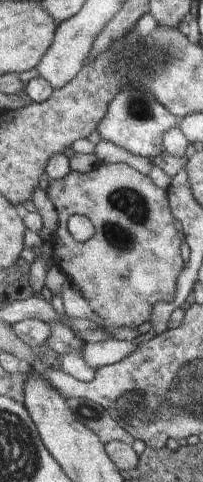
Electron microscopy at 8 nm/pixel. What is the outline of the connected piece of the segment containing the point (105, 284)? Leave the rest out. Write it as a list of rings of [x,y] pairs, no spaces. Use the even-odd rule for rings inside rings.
[[[98,162],[85,173],[71,170],[58,180],[49,177],[46,191],[57,214],[57,240],[53,244],[55,265],[78,289],[92,312],[104,324],[136,329],[150,320],[150,310],[154,304],[173,302],[176,279],[184,265],[178,251],[178,246],[182,244],[182,234],[174,228],[165,190],[158,188],[150,177],[138,173],[127,164]],[[72,214],[86,216],[94,227],[92,236],[81,243],[75,243],[66,230],[66,220]]]

